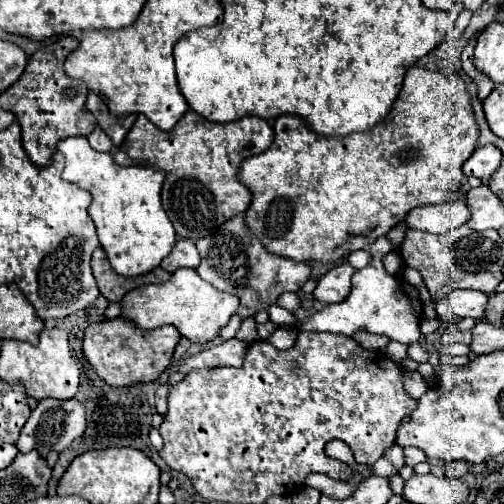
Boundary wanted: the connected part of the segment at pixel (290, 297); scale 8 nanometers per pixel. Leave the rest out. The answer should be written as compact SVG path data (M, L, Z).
M282 293L278 297L278 305L288 311L296 311L300 307L300 297L296 293Z

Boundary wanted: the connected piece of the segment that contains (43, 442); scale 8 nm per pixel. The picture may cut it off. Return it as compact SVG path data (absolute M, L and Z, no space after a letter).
M42 399L38 401L36 409L30 413L26 425L20 429L20 439L16 441L16 447L20 453L28 453L36 449L40 457L46 457L50 451L62 453L76 437L80 437L86 429L86 409L78 399Z

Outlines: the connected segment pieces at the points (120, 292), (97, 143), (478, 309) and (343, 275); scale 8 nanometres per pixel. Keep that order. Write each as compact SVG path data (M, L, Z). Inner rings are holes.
M98 247L92 255L92 273L96 277L96 283L98 283L98 289L100 293L110 301L110 303L118 303L130 289L134 289L138 283L138 279L132 279L132 277L122 277L118 275L108 259L106 259L106 251L102 247Z
M96 127L96 129L88 135L88 141L90 141L90 145L92 145L96 151L106 151L106 153L110 153L110 151L114 149L112 139L104 133L102 127Z
M456 289L448 295L448 303L452 307L452 313L456 317L474 317L480 319L484 315L486 303L488 303L488 295L480 293L480 291L466 291L466 289Z
M350 263L336 265L324 277L320 277L314 297L322 303L342 303L350 295L350 279L354 271L356 269Z

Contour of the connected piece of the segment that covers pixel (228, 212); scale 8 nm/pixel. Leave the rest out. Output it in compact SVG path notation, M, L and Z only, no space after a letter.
M186 111L184 117L170 131L162 131L154 127L146 115L138 115L136 123L126 135L126 141L120 147L116 147L114 161L120 165L148 165L164 171L166 173L166 179L162 185L164 211L170 217L176 229L176 235L180 239L196 241L200 237L208 237L212 233L212 227L218 227L224 221L248 209L252 197L250 197L250 191L238 181L238 167L246 157L266 151L272 145L272 139L274 139L272 127L268 125L268 121L260 117L244 117L232 123L212 123L194 111Z

